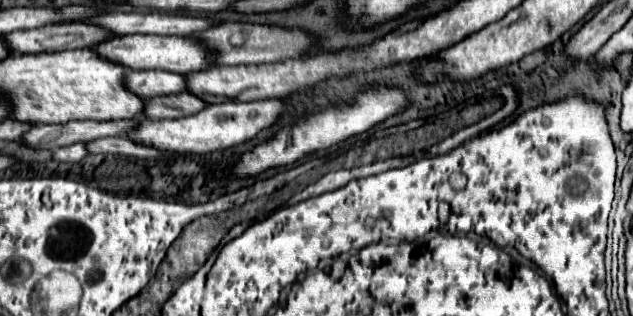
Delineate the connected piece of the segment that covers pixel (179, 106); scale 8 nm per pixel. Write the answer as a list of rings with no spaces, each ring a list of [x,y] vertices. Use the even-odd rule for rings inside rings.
[[[182,91],[176,95],[162,95],[148,99],[144,115],[150,119],[178,119],[200,113],[206,107],[208,107],[206,101],[198,101],[198,97],[190,97],[190,91]]]

